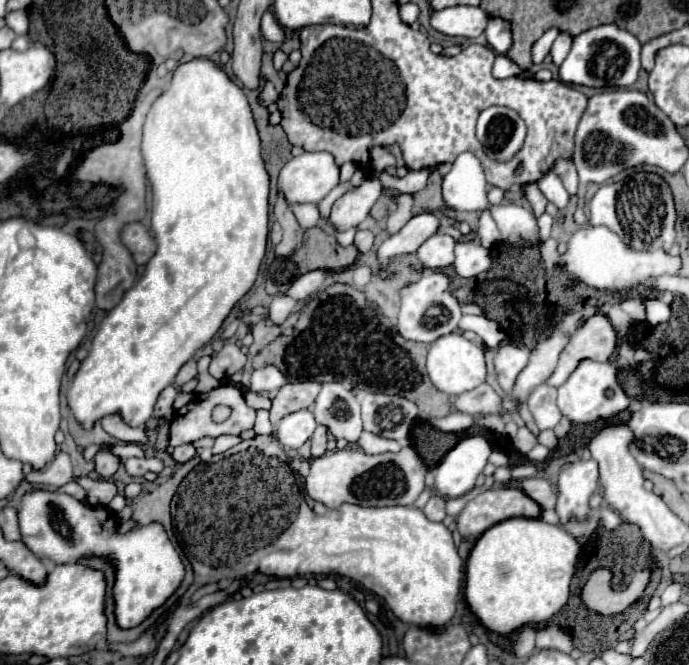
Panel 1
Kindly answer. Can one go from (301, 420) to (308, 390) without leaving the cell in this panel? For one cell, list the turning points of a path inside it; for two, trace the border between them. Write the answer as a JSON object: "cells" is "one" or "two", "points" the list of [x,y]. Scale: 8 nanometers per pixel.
{"cells":"two","points":[[275,426],[277,426],[277,424],[283,418],[286,418],[286,415],[294,414],[296,411],[312,409]]}

